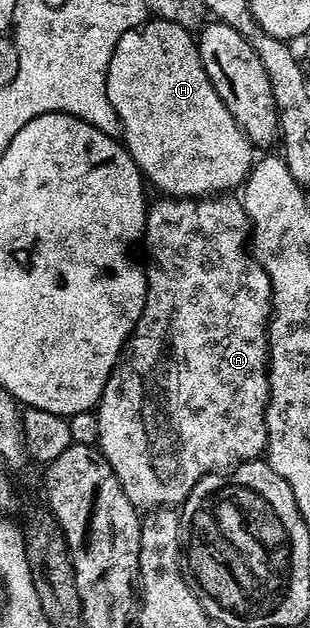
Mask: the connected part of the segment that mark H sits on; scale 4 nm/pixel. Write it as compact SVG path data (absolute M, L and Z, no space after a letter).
M148 19L145 20L144 24L126 31L126 35L122 35L122 39L118 39L118 43L114 47L114 55L110 59L110 67L106 75L106 95L110 99L110 103L120 120L123 144L126 146L128 154L134 159L134 163L140 168L145 182L151 188L153 185L154 188L161 189L159 191L161 194L169 197L199 199L213 195L224 195L229 191L239 190L244 182L247 181L248 173L252 170L254 164L254 156L252 157L254 146L249 141L248 136L238 127L234 115L230 115L230 111L226 111L226 103L222 103L218 91L214 91L214 83L210 83L210 79L202 67L200 50L197 42L194 40L193 34L189 30L183 29L178 23Z

